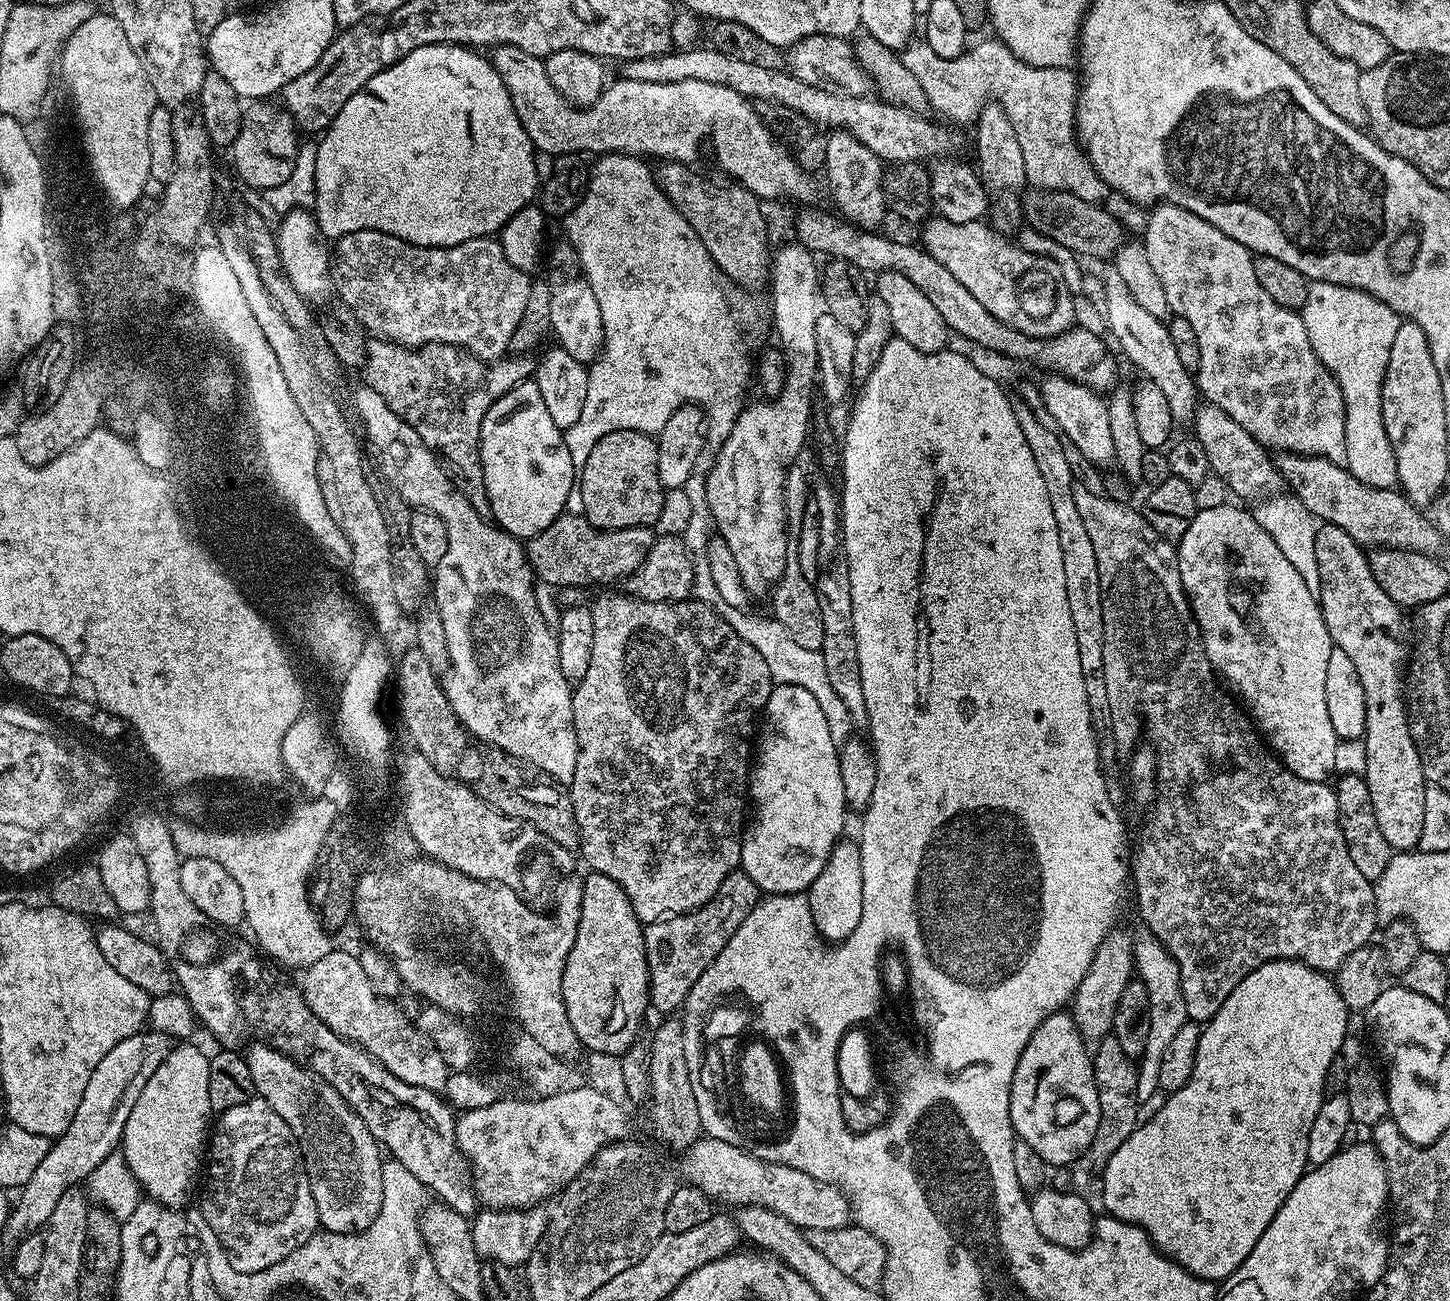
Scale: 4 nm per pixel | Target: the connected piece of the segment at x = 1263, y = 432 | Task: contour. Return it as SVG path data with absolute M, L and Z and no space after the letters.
M1161 202L1149 212L1152 213L1148 216L1148 225L1144 228L1142 243L1146 255L1150 257L1150 266L1154 266L1158 279L1162 281L1169 313L1172 316L1186 318L1186 322L1190 322L1190 326L1194 326L1194 334L1198 338L1198 354L1200 355L1200 365L1194 374L1199 395L1207 403L1226 410L1226 414L1230 414L1230 418L1234 418L1234 422L1238 422L1238 426L1242 426L1242 430L1246 430L1259 444L1263 444L1269 450L1279 450L1281 453L1295 452L1298 455L1306 456L1321 456L1329 459L1330 462L1343 465L1347 461L1347 454L1346 418L1344 417L1342 390L1330 374L1330 370L1326 370L1326 366L1318 358L1318 354L1314 354L1314 346L1310 346L1310 334L1306 334L1303 315L1299 311L1286 306L1278 306L1278 302L1274 302L1274 298L1270 298L1270 294L1266 294L1266 289L1258 283L1258 277L1254 274L1254 254L1249 248L1242 246L1242 242L1234 242L1234 238L1222 234L1222 230L1210 226L1210 222L1198 218L1198 214L1180 208L1176 204Z

